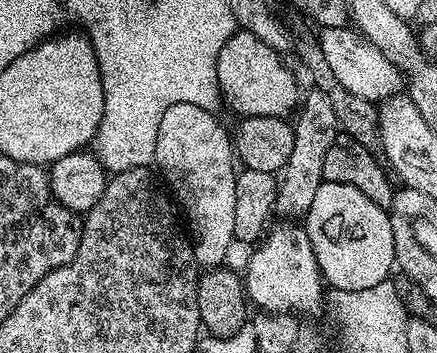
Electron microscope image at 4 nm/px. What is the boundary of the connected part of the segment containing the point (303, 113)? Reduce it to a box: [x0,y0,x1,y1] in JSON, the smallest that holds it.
[275,87,339,218]

